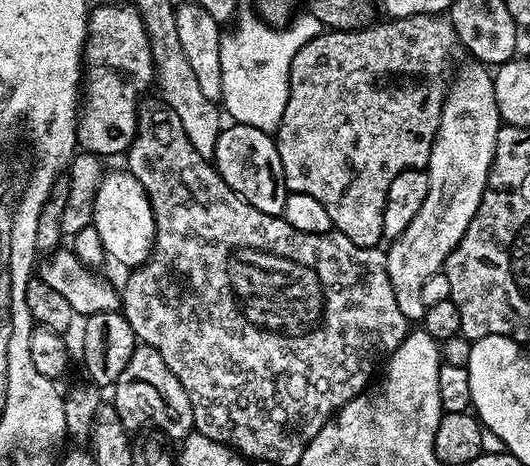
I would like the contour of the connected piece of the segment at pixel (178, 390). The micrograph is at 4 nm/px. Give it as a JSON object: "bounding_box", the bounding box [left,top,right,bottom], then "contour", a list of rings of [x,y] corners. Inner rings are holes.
{"bounding_box":[112,343,195,442],"contour":[[[139,343],[134,349],[132,358],[128,358],[128,366],[124,366],[124,374],[112,385],[112,403],[120,414],[120,422],[124,422],[127,432],[137,434],[141,428],[155,428],[163,437],[171,436],[176,442],[182,442],[195,431],[192,402],[180,386],[180,378],[168,370],[168,362],[160,358],[152,346]]]}

